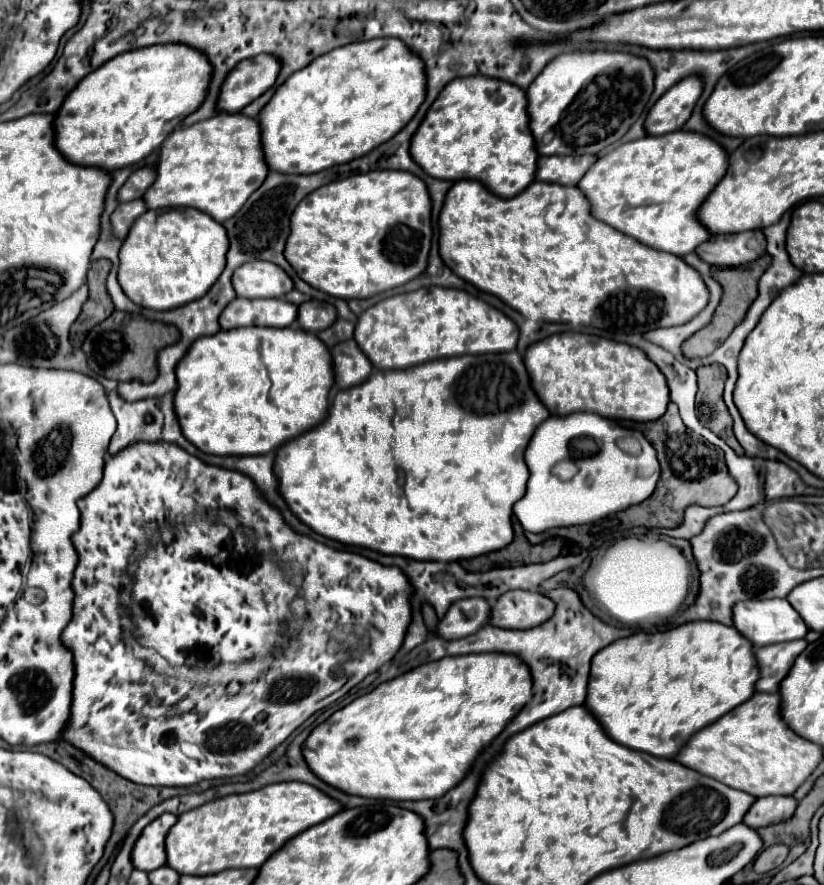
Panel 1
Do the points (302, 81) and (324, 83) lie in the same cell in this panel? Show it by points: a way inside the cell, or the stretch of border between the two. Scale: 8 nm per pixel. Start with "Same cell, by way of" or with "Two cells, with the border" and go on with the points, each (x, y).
Same cell, by way of (313, 82)

